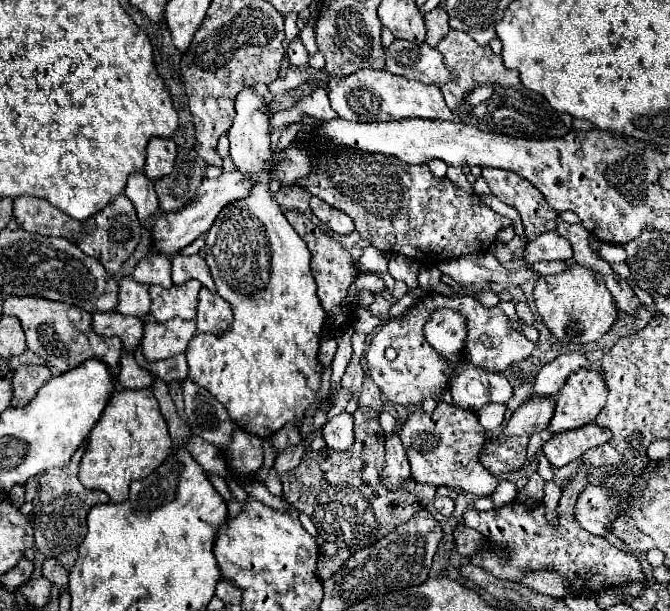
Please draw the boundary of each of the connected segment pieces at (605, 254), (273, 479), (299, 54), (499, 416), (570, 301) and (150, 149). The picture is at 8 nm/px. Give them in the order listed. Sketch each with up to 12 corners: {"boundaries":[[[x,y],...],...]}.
{"boundaries":[[[602,243],[602,259],[608,263],[626,261],[622,245]],[[274,467],[268,471],[264,485],[280,497],[282,485]],[[300,37],[290,41],[290,65],[308,67],[308,51]],[[484,405],[478,419],[484,429],[498,429],[506,405]],[[582,265],[540,277],[534,299],[556,339],[598,341],[618,319]],[[152,137],[146,147],[148,179],[168,175],[176,159],[170,137]]]}

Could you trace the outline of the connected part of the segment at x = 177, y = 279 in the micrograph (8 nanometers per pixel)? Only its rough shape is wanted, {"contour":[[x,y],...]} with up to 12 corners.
{"contour":[[174,255],[172,281],[200,281],[216,291],[210,269],[200,255]]}

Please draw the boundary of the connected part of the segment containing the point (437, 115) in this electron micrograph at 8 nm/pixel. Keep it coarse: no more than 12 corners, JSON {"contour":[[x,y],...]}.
{"contour":[[362,69],[330,77],[330,103],[358,123],[454,121],[438,85]]}

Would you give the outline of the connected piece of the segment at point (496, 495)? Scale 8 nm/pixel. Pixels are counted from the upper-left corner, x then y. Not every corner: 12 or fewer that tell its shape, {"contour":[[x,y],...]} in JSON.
{"contour":[[500,481],[492,493],[496,507],[513,502],[517,497],[511,481]]}

